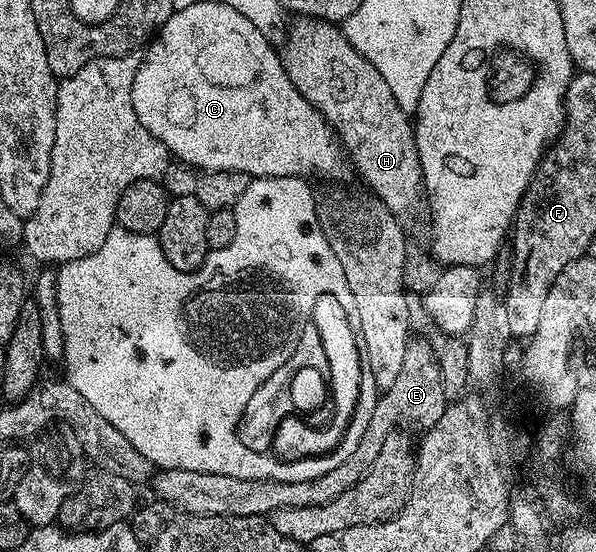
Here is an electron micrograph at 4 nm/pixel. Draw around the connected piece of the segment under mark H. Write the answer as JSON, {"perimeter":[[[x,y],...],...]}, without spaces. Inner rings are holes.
{"perimeter":[[[299,16],[295,23],[288,25],[285,30],[285,47],[281,57],[283,67],[293,80],[293,88],[321,112],[321,116],[335,131],[346,157],[355,161],[361,177],[367,181],[367,186],[374,197],[379,198],[401,224],[406,232],[413,230],[426,231],[429,226],[429,203],[423,188],[423,173],[421,160],[417,156],[417,144],[412,119],[402,110],[394,99],[384,76],[370,63],[343,34],[342,29],[334,22],[325,22],[321,18]]]}

